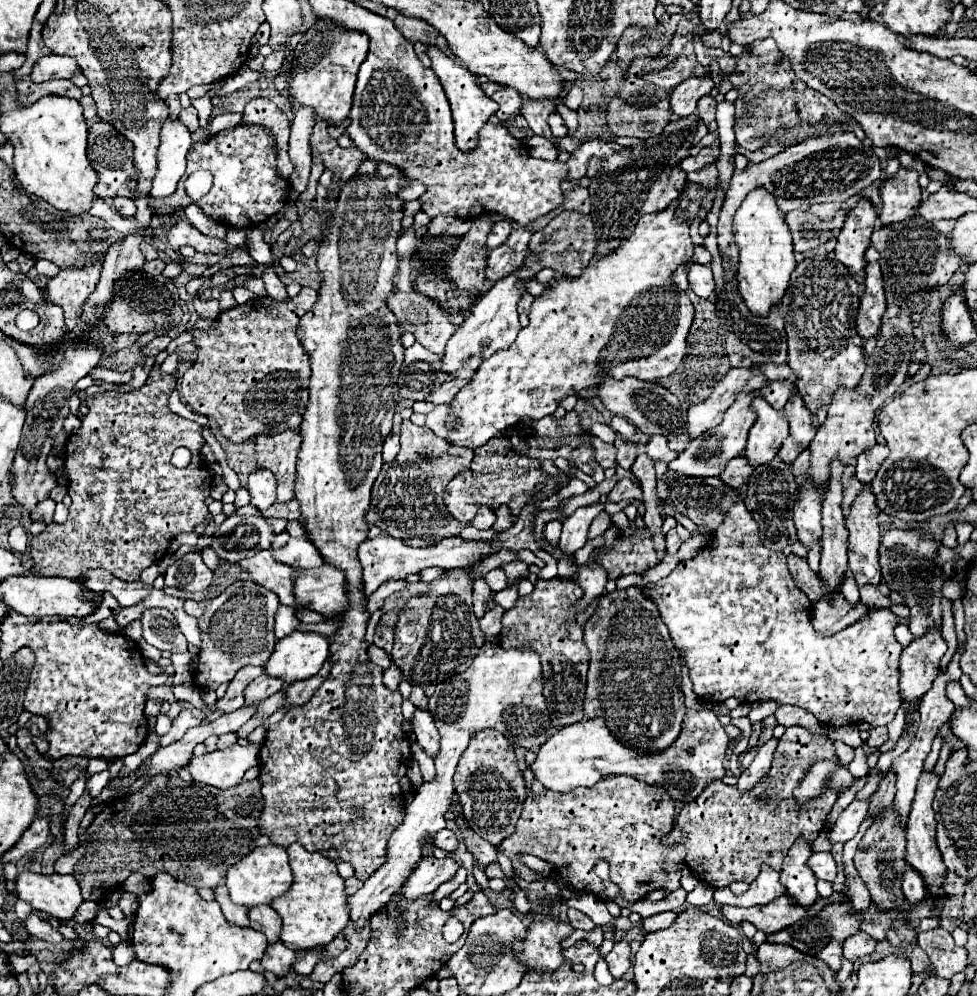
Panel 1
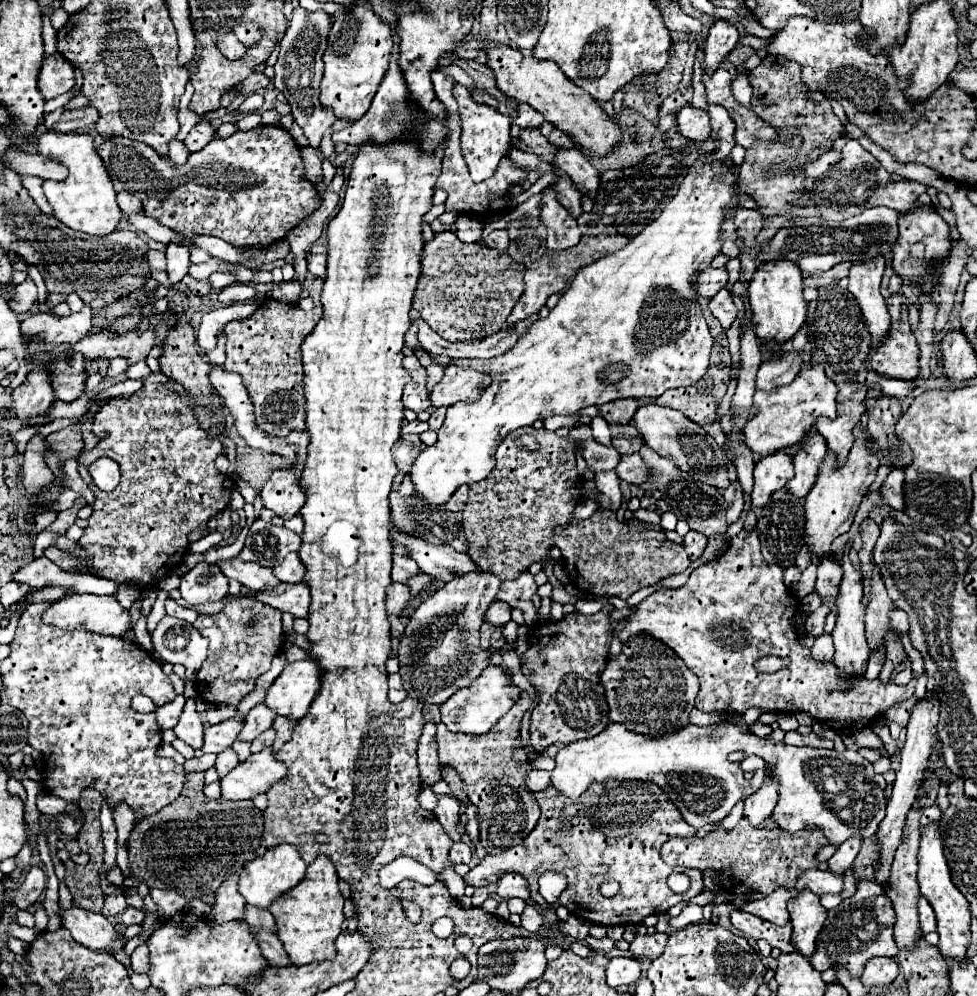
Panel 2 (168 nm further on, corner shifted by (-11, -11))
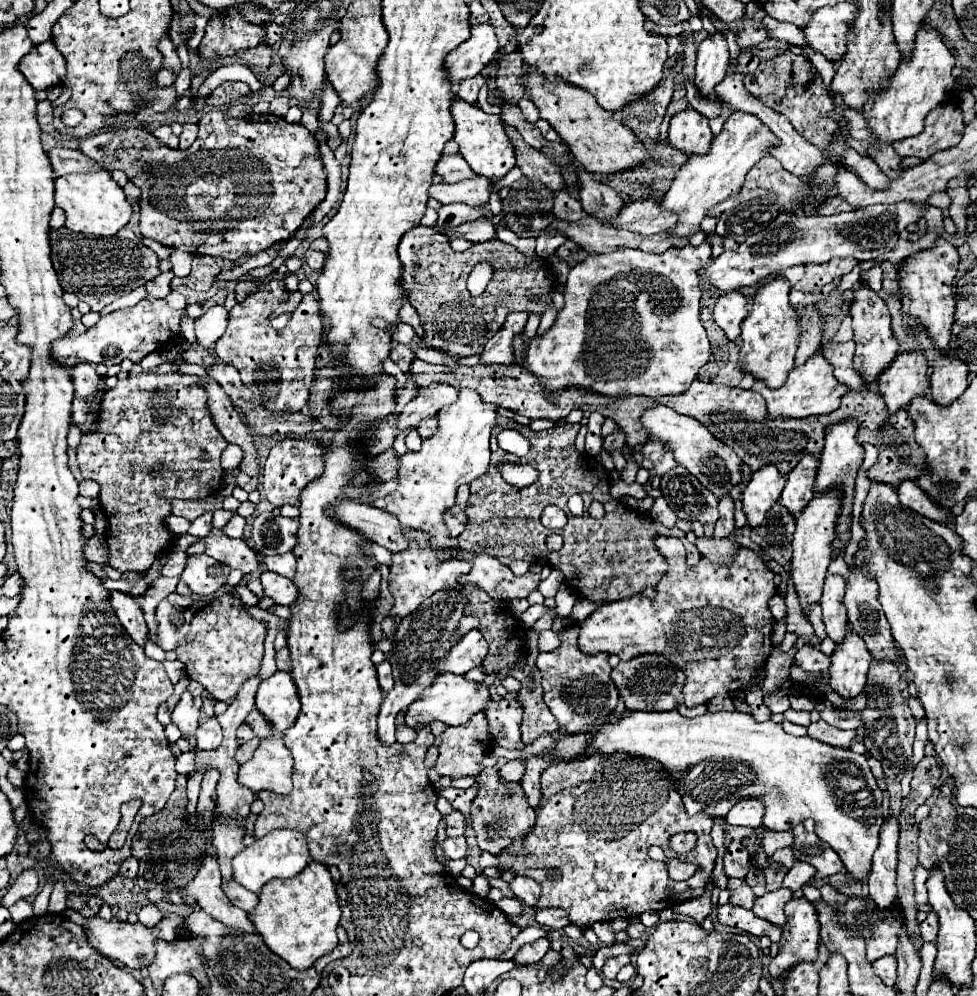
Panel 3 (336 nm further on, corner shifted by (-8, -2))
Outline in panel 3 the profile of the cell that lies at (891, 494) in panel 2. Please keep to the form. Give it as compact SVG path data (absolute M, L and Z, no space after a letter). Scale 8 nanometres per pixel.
M902 482L902 486L898 486L898 498L910 510L914 510L934 522L940 522L940 524L946 524L948 518L952 516L950 508L930 502L930 498L920 490L920 486L916 482Z

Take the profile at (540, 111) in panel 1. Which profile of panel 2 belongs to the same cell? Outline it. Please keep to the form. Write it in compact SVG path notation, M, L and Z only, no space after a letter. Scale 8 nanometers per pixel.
M559 147L555 153L555 165L573 179L581 193L589 193L591 197L595 197L599 187L599 173L579 147L571 149Z

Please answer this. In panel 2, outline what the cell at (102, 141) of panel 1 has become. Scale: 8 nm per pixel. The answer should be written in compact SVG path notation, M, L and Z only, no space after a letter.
M259 125L251 131L237 131L227 139L213 137L201 151L191 153L185 167L173 167L169 159L161 159L157 151L139 141L125 137L109 137L97 147L99 157L115 185L115 191L129 191L143 201L145 215L157 219L181 235L213 235L235 247L267 247L283 239L301 219L319 207L315 187L303 177L299 147L293 137L275 125Z

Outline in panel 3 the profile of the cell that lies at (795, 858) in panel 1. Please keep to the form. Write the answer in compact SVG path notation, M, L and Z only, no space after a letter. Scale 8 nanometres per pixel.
M806 898L786 904L786 926L782 928L780 952L770 962L770 978L784 978L786 972L800 962L818 960L820 924L814 906Z

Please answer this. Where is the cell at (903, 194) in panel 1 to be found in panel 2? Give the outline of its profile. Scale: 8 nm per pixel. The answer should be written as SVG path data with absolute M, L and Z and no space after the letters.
M917 205L913 211L901 213L899 217L899 237L893 245L893 269L897 275L901 275L905 281L913 283L917 279L915 275L921 275L921 261L923 259L947 259L951 253L951 241L949 241L949 225L943 221L943 217L935 211L933 205Z

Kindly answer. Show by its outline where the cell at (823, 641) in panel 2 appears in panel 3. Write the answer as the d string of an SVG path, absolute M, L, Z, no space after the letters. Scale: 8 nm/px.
M806 644L804 648L800 648L796 652L794 664L800 666L802 670L806 670L806 672L822 672L822 670L830 668L830 658L826 654L822 654L818 646Z

